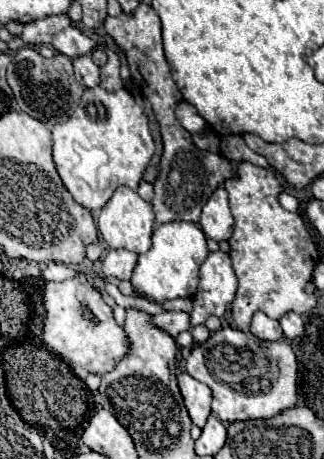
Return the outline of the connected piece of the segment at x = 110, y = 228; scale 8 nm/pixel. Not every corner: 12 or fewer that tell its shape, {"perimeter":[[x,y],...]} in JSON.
{"perimeter":[[129,187],[97,219],[111,249],[149,251],[155,215]]}

